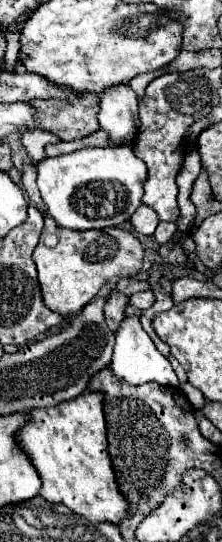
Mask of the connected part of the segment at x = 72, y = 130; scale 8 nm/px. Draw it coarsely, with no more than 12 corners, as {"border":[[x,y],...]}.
{"border":[[96,94],[32,100],[38,128],[80,140],[100,128]]}

